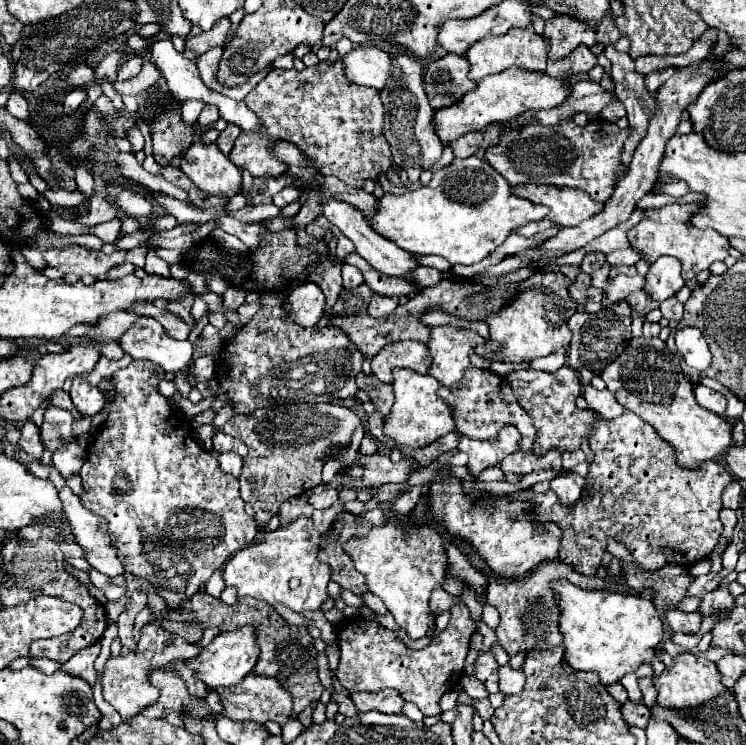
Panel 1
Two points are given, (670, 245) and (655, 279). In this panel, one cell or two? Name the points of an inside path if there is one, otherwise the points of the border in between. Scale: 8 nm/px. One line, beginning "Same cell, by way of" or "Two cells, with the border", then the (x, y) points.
Two cells, with the border (650, 264), (656, 262), (656, 260), (660, 256), (673, 256), (674, 258), (677, 258), (677, 260), (680, 260), (681, 262), (681, 275), (685, 281)

